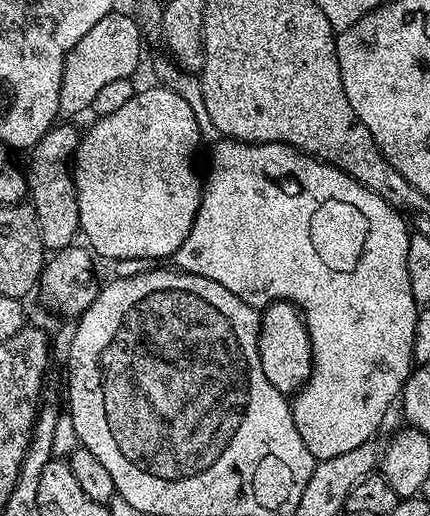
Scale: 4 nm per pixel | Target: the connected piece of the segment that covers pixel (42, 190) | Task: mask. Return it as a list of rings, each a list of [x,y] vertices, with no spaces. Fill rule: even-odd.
[[[57,123],[32,146],[28,165],[26,161],[26,180],[30,204],[36,212],[38,227],[42,231],[45,250],[57,251],[71,246],[80,233],[80,216],[74,180],[74,162],[80,146],[81,130],[72,125]]]

